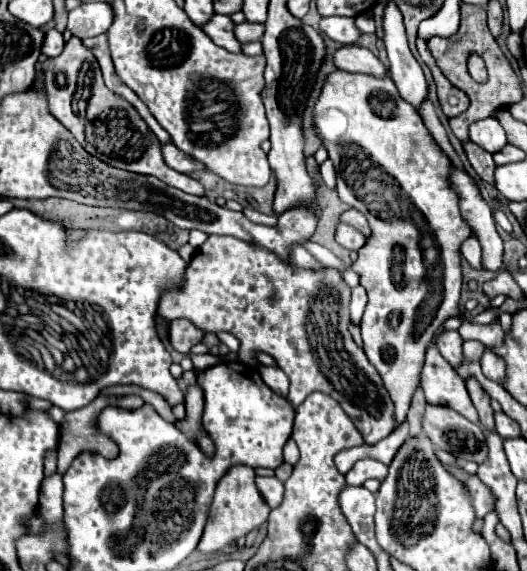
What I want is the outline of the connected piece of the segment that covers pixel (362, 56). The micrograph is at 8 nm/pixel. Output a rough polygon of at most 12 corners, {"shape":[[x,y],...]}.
{"shape":[[356,44],[332,54],[336,68],[386,76],[384,64]]}

